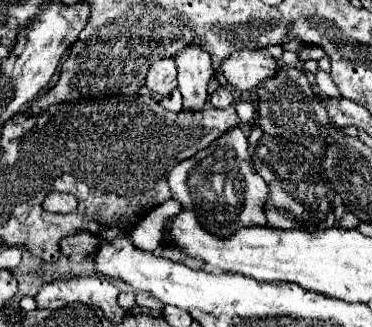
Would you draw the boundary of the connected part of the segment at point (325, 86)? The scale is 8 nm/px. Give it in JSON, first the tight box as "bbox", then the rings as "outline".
{"bbox":[316,71,340,97],"outline":[[[318,71],[316,83],[318,83],[318,87],[320,87],[320,91],[324,95],[328,95],[328,97],[340,97],[340,93],[338,93],[338,89],[336,89],[336,85],[334,85],[334,81],[332,81],[332,77],[328,73]]]}

